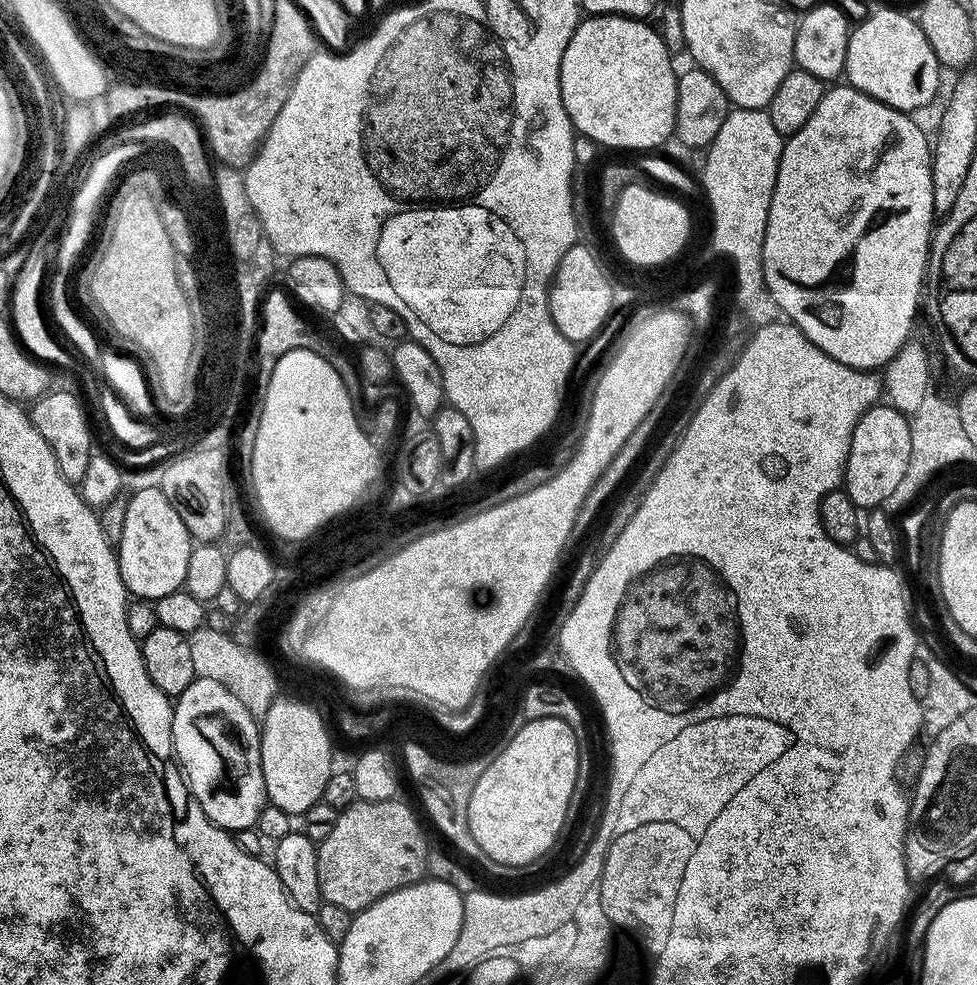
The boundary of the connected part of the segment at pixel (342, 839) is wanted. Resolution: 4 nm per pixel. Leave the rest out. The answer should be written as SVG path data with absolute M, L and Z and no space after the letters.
M360 800L351 804L341 812L334 830L317 847L318 854L318 886L325 904L342 906L342 910L358 913L378 902L386 894L399 888L415 884L425 879L428 871L428 854L430 844L424 841L424 832L416 821L416 816L400 801L391 800Z

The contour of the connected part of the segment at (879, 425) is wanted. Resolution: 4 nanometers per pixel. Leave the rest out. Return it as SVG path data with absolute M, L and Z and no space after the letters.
M877 403L858 422L850 442L850 454L844 467L843 491L861 510L876 510L894 494L906 466L910 466L909 417L887 403Z

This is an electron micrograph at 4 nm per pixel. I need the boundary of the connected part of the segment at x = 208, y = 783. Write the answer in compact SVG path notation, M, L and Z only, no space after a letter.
M197 678L193 684L186 686L184 693L175 697L172 709L172 751L184 773L188 791L209 820L233 834L255 828L260 812L266 807L260 729L257 717L246 710L244 703L230 694L226 686L210 678Z

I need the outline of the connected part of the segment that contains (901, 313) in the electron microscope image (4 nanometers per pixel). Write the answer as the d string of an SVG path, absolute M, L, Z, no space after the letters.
M847 82L837 83L835 86L829 87L825 91L822 102L818 102L814 114L810 114L810 119L806 122L806 126L802 126L802 130L798 130L794 135L787 137L784 141L784 149L780 155L778 162L778 174L776 175L776 185L772 191L772 201L770 202L770 210L768 211L768 221L766 222L766 234L764 235L764 245L762 246L762 262L764 263L764 288L766 292L772 295L772 300L785 312L787 319L795 324L798 330L802 330L802 334L806 334L806 338L810 338L810 342L814 342L814 346L818 346L826 354L830 354L830 358L834 358L838 362L842 362L851 368L862 368L865 370L880 370L884 365L889 364L894 358L894 354L898 354L898 350L913 335L912 323L916 320L916 307L920 304L920 287L925 287L926 273L928 270L928 250L932 243L932 234L934 231L934 190L932 189L932 144L924 137L924 132L915 124L913 117L906 112L899 112L890 106L886 106L882 102L878 102L874 98L870 98L862 90L853 88Z

